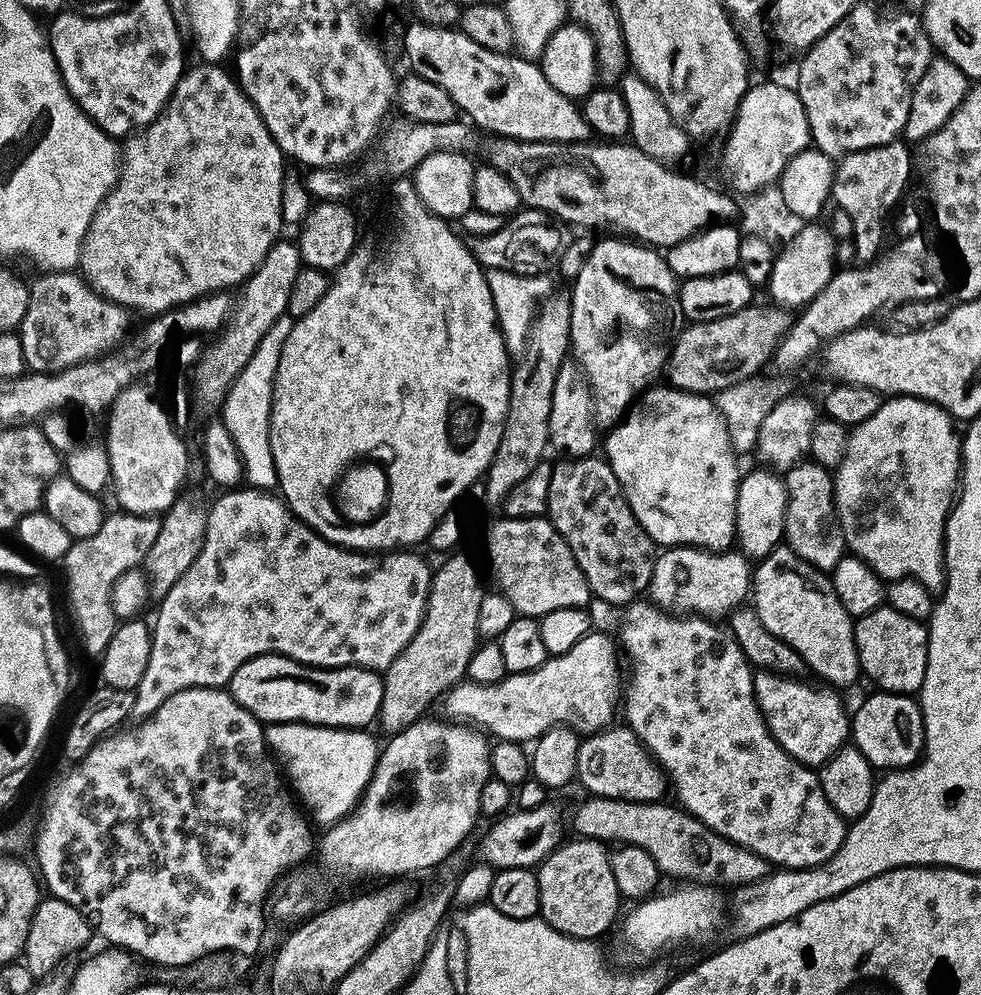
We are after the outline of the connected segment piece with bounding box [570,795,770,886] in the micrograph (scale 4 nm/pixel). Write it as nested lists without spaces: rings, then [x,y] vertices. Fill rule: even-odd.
[[[594,795],[584,799],[588,800],[582,801],[572,812],[572,824],[570,820],[571,831],[573,828],[577,837],[607,842],[612,846],[628,845],[646,850],[654,858],[660,873],[665,877],[673,876],[676,882],[747,886],[769,875],[770,865],[766,858],[722,838],[675,803],[647,804]]]

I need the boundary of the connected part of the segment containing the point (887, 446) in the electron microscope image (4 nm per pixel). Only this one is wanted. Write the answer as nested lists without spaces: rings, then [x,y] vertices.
[[[892,396],[880,405],[874,418],[851,429],[844,461],[834,472],[836,513],[849,553],[855,554],[885,581],[912,576],[930,590],[944,586],[944,532],[958,495],[962,471],[957,421],[944,408],[916,396]]]

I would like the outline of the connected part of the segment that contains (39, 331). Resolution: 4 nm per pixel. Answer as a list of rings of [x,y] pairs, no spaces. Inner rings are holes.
[[[52,270],[47,274],[40,274],[36,281],[31,281],[26,318],[22,318],[18,329],[27,367],[34,372],[55,374],[72,368],[75,364],[82,364],[85,360],[94,360],[111,353],[112,344],[118,343],[128,332],[128,316],[130,317],[129,309],[98,295],[79,271]]]

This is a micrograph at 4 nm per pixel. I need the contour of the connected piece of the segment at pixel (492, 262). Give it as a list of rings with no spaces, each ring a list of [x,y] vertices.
[[[525,207],[507,217],[494,234],[473,236],[470,240],[472,256],[487,270],[502,270],[513,272],[519,276],[542,276],[551,273],[557,267],[565,248],[569,244],[570,236],[563,232],[559,223],[547,212],[537,208]]]

